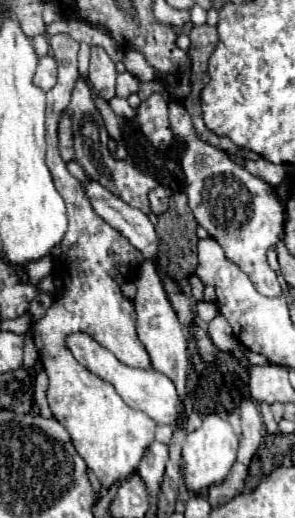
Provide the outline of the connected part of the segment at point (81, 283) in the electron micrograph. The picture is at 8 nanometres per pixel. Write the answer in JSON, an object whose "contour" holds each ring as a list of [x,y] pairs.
{"contour":[[[52,35],[50,47],[58,63],[58,83],[48,91],[46,99],[46,165],[52,173],[58,193],[66,201],[70,223],[64,239],[60,241],[62,253],[54,259],[52,269],[54,275],[62,277],[62,291],[56,295],[46,315],[34,323],[34,343],[42,355],[42,363],[50,379],[50,411],[68,429],[72,445],[86,461],[88,469],[98,477],[100,485],[108,489],[116,481],[130,477],[136,471],[144,449],[154,441],[156,423],[150,421],[146,413],[128,407],[108,381],[102,381],[98,375],[80,365],[68,351],[64,337],[74,331],[84,331],[104,349],[114,353],[120,363],[128,367],[150,369],[150,357],[136,335],[134,305],[132,301],[124,299],[120,291],[120,283],[126,283],[126,277],[134,275],[132,267],[140,267],[144,257],[116,229],[112,229],[102,217],[94,213],[90,201],[84,195],[82,183],[68,173],[66,163],[58,155],[58,119],[60,113],[68,107],[72,87],[78,79],[78,41],[68,35]]]}

